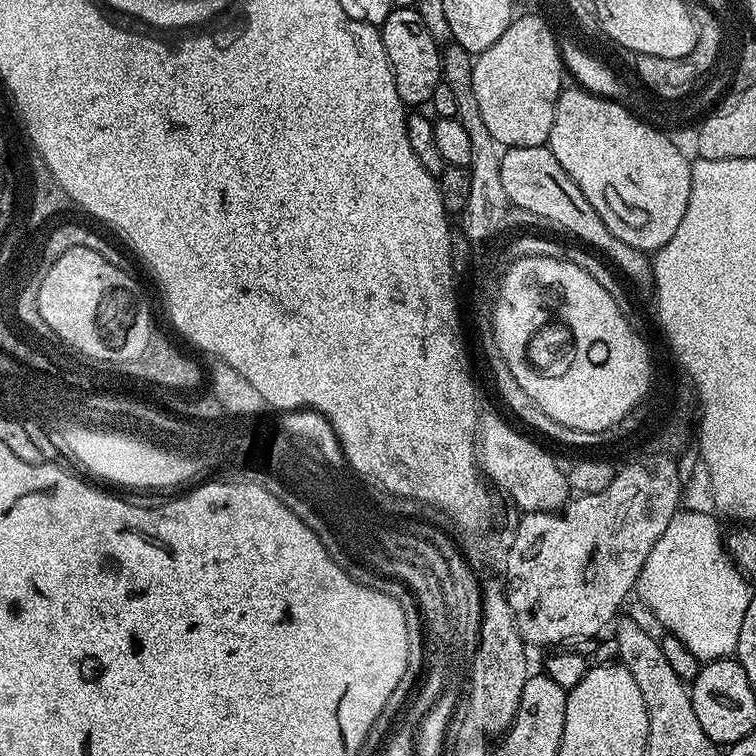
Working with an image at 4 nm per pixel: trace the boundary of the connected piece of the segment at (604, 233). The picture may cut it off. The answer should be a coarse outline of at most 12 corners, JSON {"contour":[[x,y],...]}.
{"contour":[[546,146],[507,149],[513,209],[577,236],[630,279],[649,253],[614,238]]}

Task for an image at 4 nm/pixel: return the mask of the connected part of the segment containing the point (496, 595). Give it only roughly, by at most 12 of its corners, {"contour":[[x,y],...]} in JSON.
{"contour":[[501,585],[483,589],[472,720],[507,732],[529,649]]}

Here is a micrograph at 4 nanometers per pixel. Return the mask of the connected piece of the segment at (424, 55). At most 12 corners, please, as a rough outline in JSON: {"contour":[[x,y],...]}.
{"contour":[[415,8],[379,29],[405,106],[442,83],[441,45]]}

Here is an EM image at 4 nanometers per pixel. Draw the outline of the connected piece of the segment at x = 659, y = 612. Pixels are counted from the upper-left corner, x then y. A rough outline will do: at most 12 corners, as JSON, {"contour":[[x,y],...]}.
{"contour":[[676,511],[634,589],[702,662],[753,589],[711,512]]}

